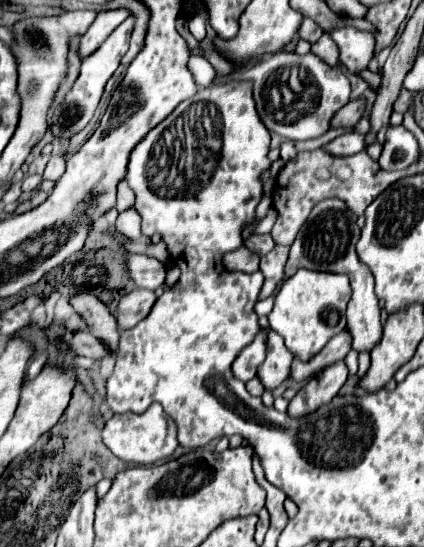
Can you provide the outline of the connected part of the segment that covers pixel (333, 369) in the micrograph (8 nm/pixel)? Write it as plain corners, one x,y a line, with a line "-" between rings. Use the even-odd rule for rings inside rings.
342,360
324,368
320,374
310,378
306,386
300,388
298,394
290,400
288,416
292,418
308,416
314,410
318,410
322,404
328,404
328,400
332,400
342,388
342,384
346,382
346,376
348,376
348,368

